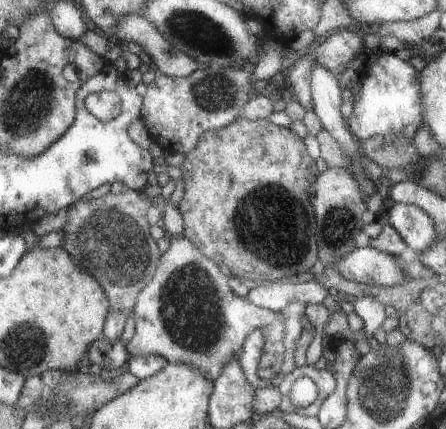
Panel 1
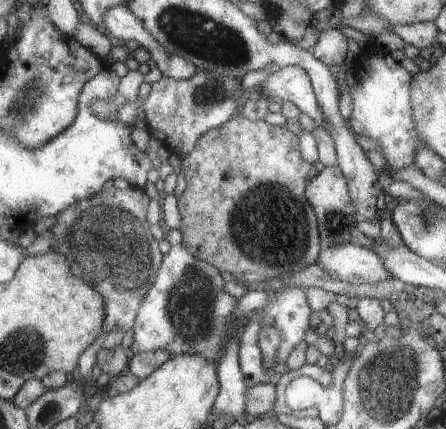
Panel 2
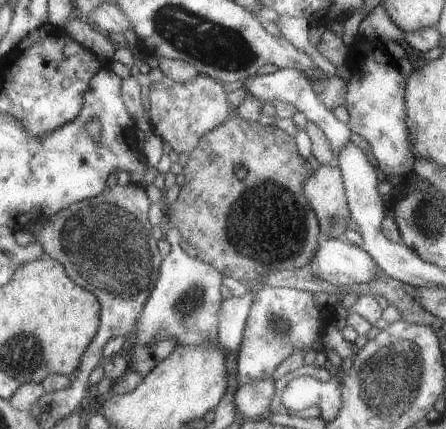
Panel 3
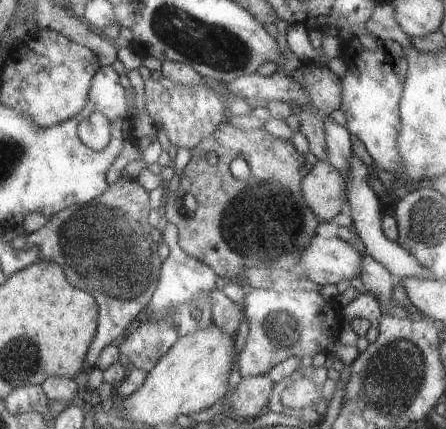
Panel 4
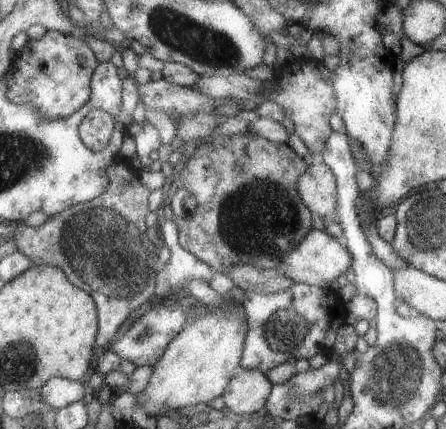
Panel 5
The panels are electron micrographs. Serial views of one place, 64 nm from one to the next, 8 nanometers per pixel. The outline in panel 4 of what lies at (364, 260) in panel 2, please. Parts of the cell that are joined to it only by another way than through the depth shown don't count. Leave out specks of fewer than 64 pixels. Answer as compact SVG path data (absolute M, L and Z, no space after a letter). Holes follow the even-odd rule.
M315 234L309 246L301 252L297 268L303 270L303 278L323 286L337 286L339 282L351 282L361 272L363 256L357 248L341 238L323 238Z

